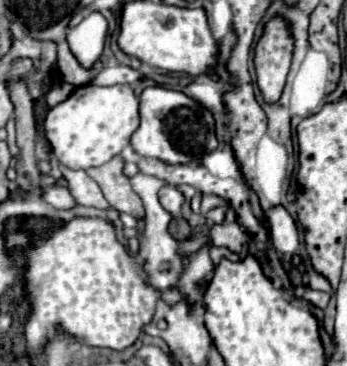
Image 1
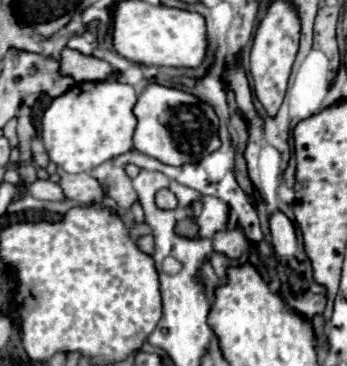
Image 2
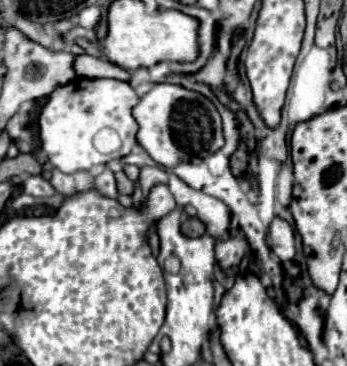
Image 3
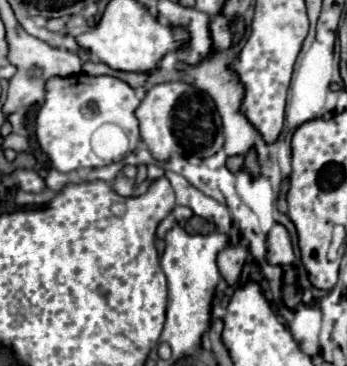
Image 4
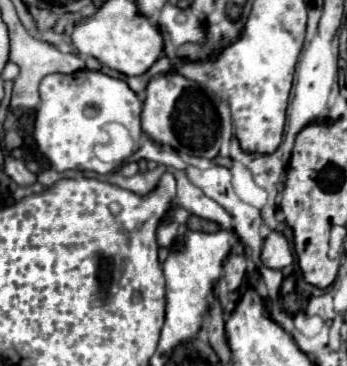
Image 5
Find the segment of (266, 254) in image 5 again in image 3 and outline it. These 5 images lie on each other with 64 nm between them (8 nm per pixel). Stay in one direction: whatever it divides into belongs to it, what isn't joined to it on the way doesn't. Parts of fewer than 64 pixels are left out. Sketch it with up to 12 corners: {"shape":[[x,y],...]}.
{"shape":[[278,216],[268,246],[282,262],[294,258],[294,230]]}

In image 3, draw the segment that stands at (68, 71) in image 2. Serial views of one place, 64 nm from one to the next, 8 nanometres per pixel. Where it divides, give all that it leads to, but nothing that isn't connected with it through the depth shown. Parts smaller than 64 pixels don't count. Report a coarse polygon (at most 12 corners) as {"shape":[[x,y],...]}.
{"shape":[[76,56],[78,78],[130,80],[130,74],[102,58]]}

